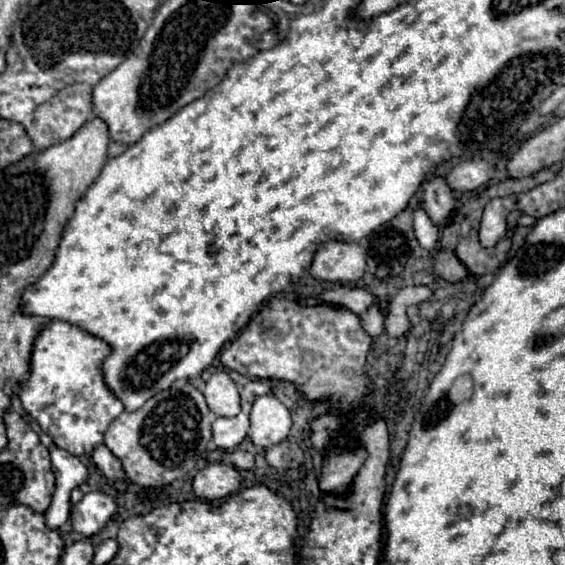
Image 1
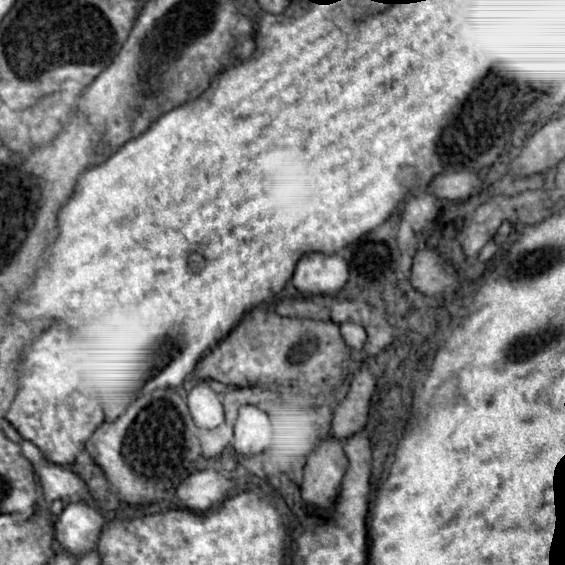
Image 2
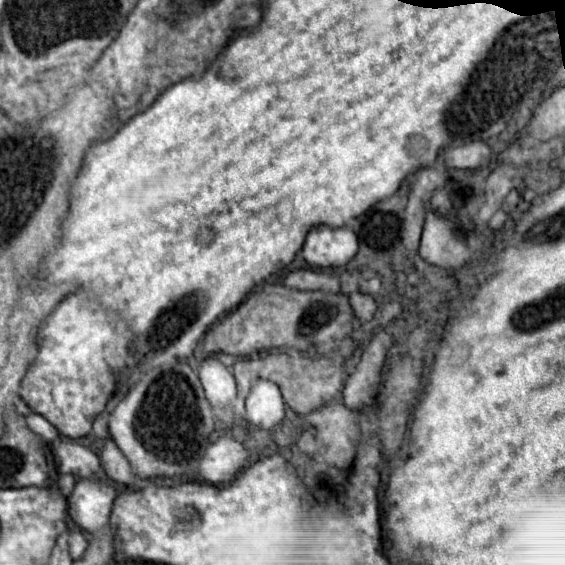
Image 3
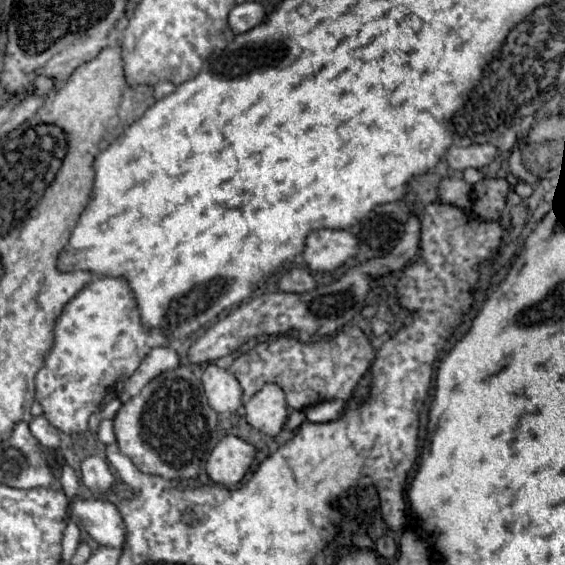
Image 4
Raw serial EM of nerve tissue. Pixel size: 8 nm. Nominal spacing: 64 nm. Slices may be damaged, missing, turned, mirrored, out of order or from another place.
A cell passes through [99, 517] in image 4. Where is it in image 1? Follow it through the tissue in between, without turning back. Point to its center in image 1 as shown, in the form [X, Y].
[89, 516]

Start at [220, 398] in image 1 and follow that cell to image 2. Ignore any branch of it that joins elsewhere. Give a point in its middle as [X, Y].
[208, 413]

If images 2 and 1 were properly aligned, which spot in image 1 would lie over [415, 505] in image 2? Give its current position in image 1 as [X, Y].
[433, 496]

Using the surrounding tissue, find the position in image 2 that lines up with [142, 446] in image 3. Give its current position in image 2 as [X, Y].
[131, 473]

